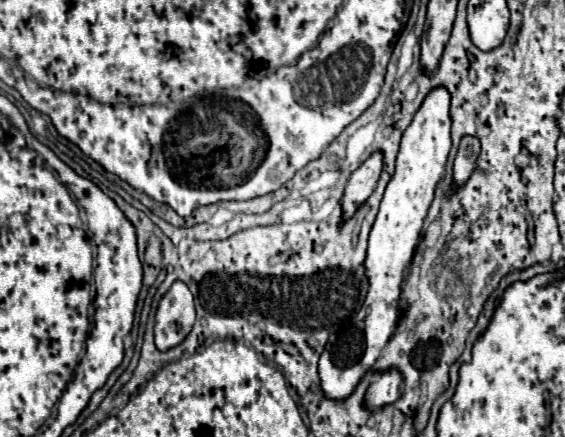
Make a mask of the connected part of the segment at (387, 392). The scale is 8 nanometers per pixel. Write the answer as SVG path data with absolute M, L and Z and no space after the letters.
M398 368L382 370L378 380L372 382L366 390L366 396L364 396L366 410L376 412L388 404L394 404L402 394L402 384L404 384L404 376Z

